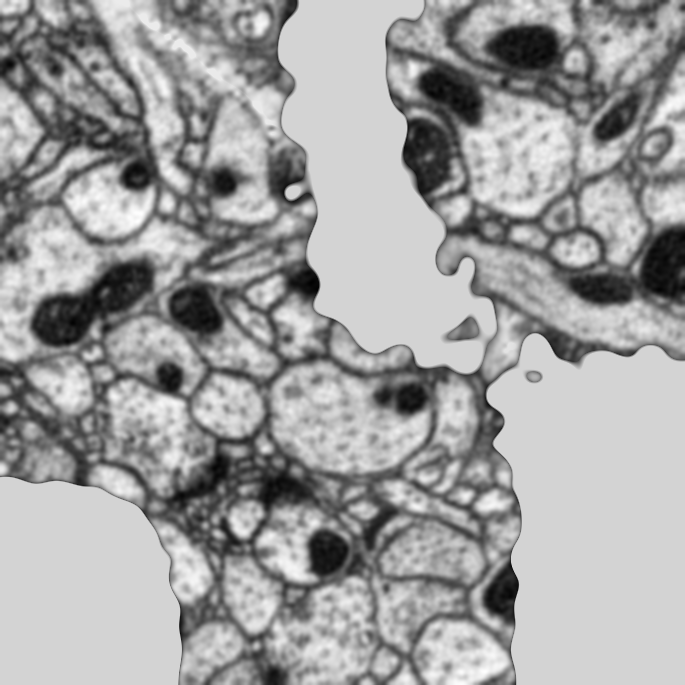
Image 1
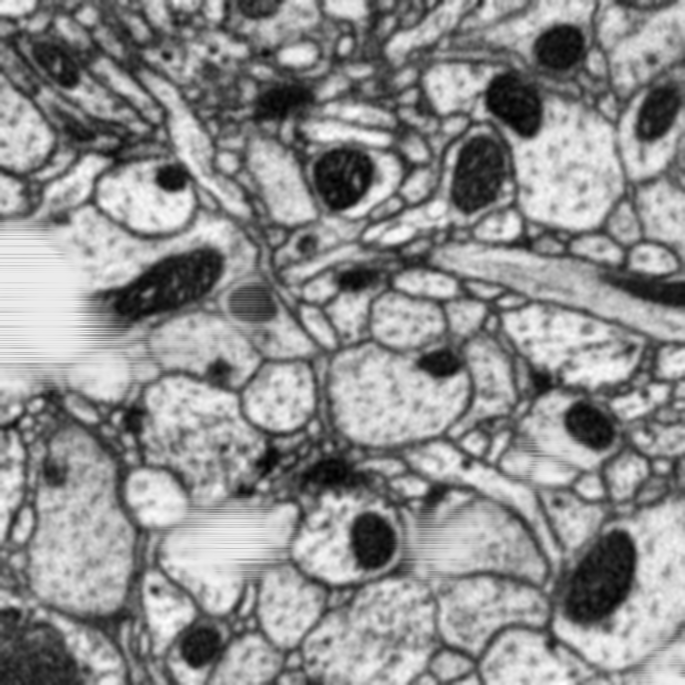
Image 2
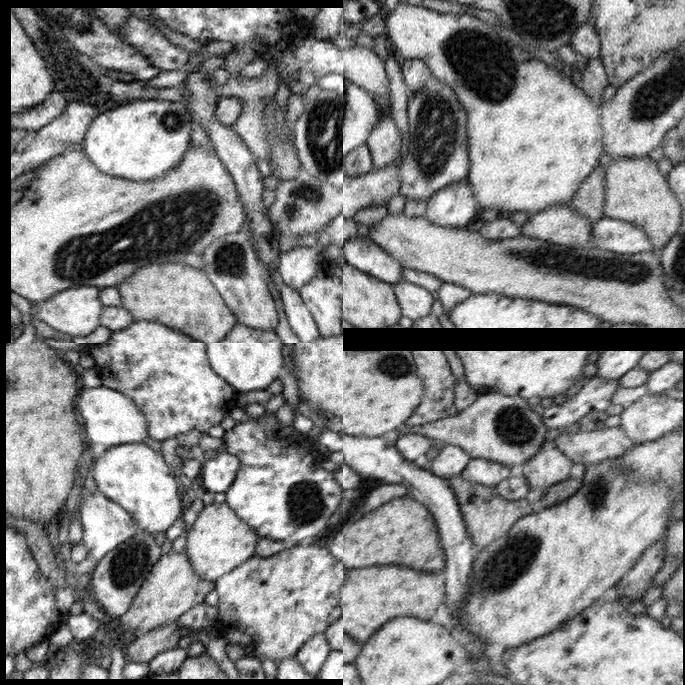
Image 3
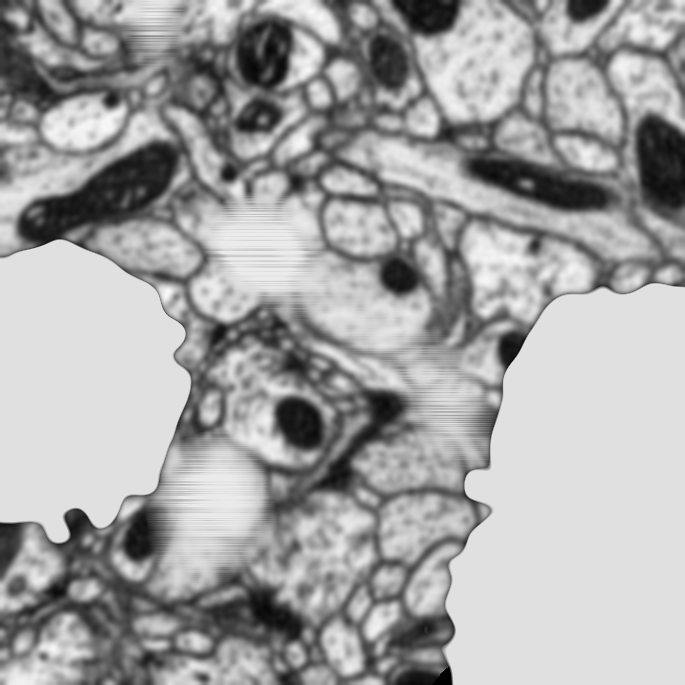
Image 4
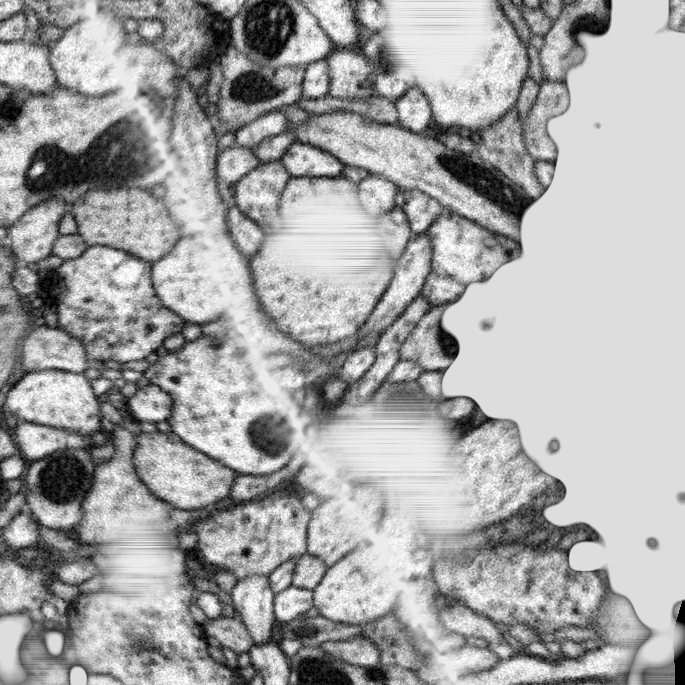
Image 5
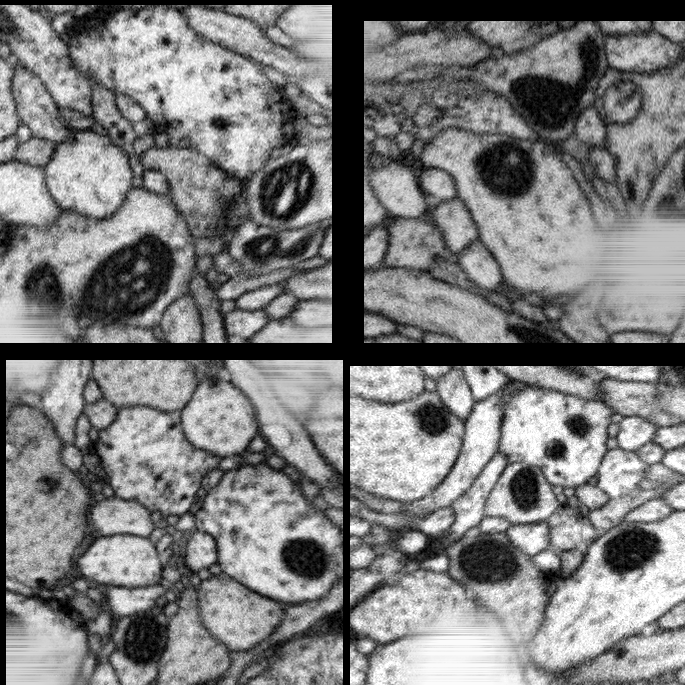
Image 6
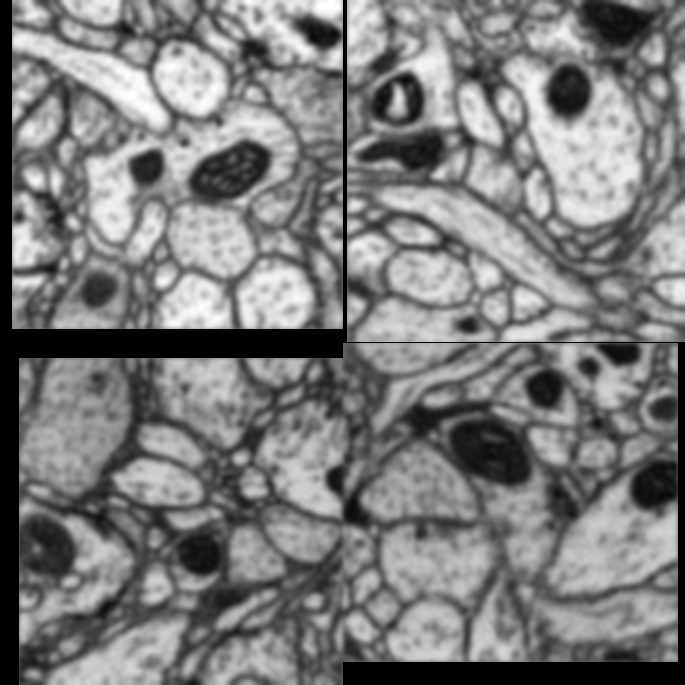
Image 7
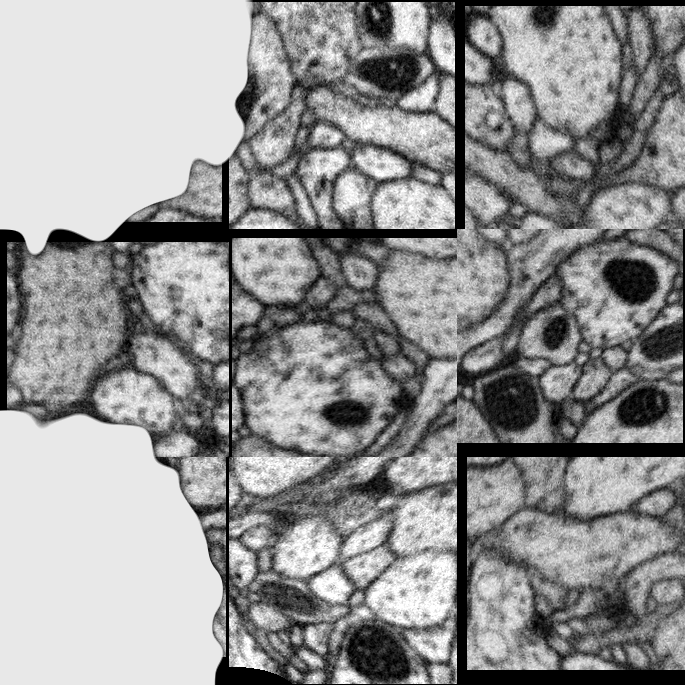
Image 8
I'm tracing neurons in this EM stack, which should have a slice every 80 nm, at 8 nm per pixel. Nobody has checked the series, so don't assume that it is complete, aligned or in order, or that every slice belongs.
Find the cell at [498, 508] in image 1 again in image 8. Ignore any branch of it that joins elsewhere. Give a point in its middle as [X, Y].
[558, 384]

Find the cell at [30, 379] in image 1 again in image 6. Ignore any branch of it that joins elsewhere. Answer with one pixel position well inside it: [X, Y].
[65, 400]

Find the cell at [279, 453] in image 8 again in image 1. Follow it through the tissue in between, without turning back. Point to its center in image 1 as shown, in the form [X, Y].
[253, 596]

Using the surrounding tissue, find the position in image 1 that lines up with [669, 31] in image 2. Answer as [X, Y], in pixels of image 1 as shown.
[657, 26]

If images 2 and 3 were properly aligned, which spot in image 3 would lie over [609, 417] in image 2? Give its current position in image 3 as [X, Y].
[538, 425]

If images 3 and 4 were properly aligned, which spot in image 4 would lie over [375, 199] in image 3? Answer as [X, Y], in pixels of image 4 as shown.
[346, 125]

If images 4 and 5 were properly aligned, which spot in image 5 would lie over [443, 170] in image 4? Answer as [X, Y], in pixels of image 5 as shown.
[424, 163]

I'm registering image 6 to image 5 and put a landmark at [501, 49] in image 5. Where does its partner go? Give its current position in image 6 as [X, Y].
[581, 232]

